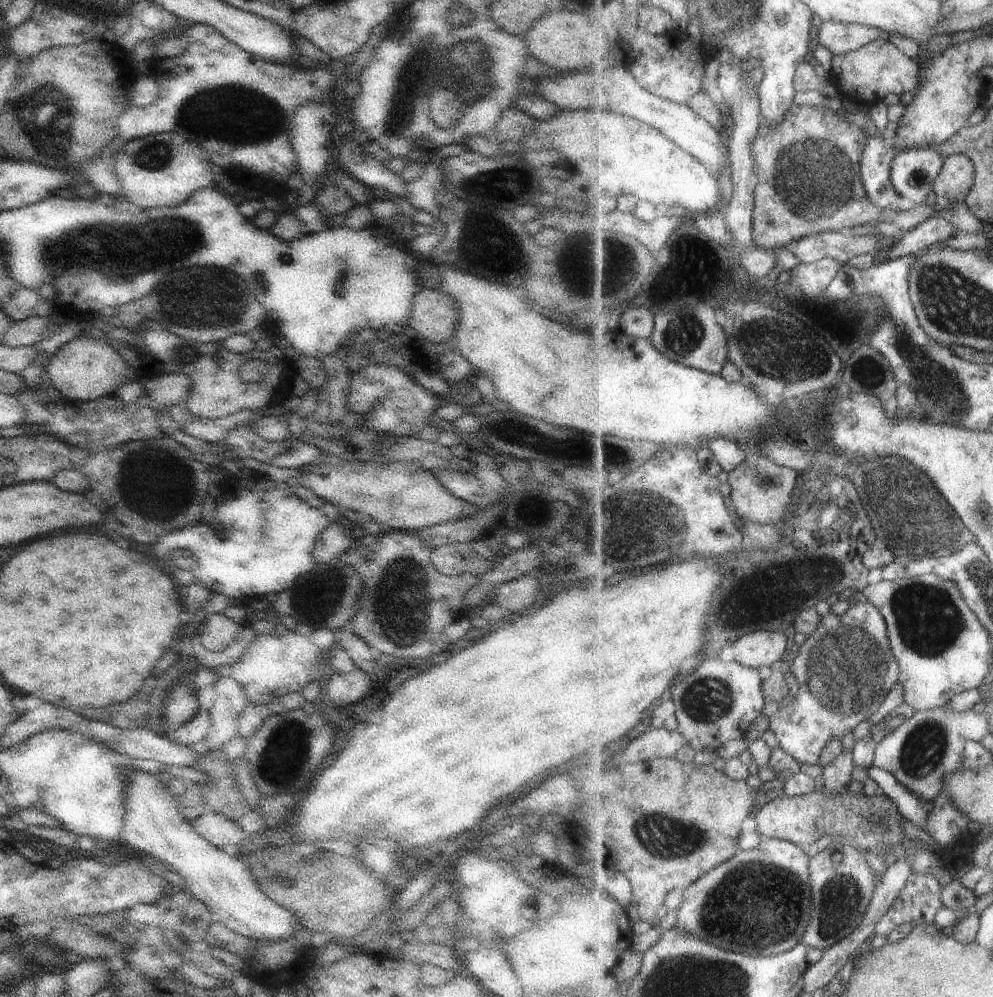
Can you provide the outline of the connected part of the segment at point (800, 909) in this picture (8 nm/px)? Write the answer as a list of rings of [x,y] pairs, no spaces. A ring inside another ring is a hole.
[[[764,837],[757,848],[753,850],[745,850],[735,854],[735,858],[727,860],[725,864],[719,864],[715,870],[709,870],[703,878],[699,878],[699,882],[695,882],[693,886],[689,886],[685,890],[683,901],[677,910],[670,914],[669,923],[673,925],[679,932],[685,934],[693,934],[705,942],[709,942],[711,946],[719,946],[725,950],[735,950],[735,952],[743,952],[743,954],[755,954],[755,956],[767,956],[773,954],[781,954],[788,952],[799,945],[803,940],[803,934],[809,926],[809,914],[811,914],[811,886],[809,886],[809,864],[811,864],[811,856],[807,854],[806,848],[801,848],[796,843],[791,843],[782,839],[771,839]]]

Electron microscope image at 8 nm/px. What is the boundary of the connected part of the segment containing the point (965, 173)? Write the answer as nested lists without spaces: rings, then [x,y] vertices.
[[[962,153],[947,157],[946,160],[941,174],[935,180],[934,193],[938,197],[966,202],[967,194],[975,184],[974,163]]]

